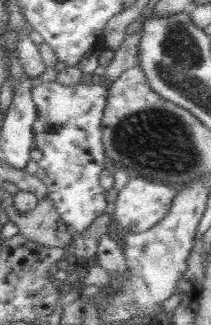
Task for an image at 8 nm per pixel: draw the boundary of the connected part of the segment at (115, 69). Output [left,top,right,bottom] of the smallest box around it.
[101,27,140,87]

